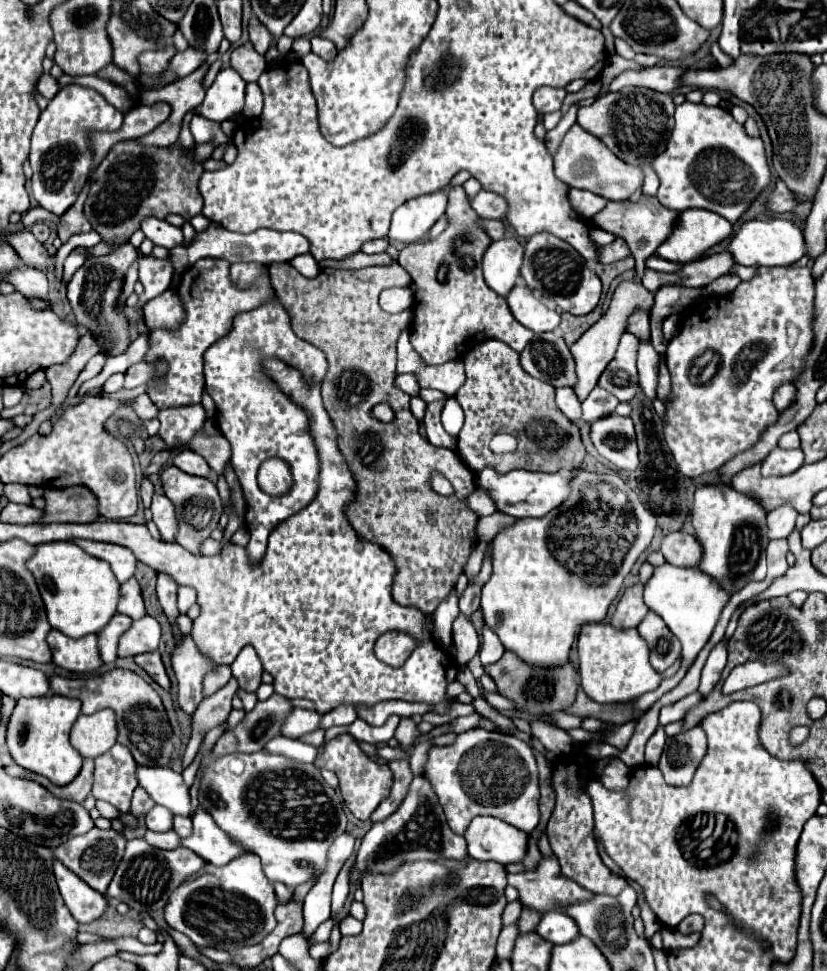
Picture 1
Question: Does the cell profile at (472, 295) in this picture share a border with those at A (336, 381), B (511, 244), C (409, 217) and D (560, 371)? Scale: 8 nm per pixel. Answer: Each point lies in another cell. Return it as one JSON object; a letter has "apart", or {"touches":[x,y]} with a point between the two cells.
{"A":{"touches":[402,268]},"B":{"touches":[483,274]},"C":{"touches":[446,203]},"D":{"touches":[527,344]}}

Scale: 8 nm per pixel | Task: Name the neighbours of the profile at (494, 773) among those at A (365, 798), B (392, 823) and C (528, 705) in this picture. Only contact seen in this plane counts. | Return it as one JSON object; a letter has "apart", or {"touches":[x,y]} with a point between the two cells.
{"A":"apart","B":{"touches":[441,807]},"C":"apart"}

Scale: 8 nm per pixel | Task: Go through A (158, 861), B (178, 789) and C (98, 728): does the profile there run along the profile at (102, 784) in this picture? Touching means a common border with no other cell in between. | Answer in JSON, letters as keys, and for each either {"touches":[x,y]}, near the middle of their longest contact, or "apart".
{"A":"apart","B":{"touches":[136,776]},"C":{"touches":[106,751]}}

